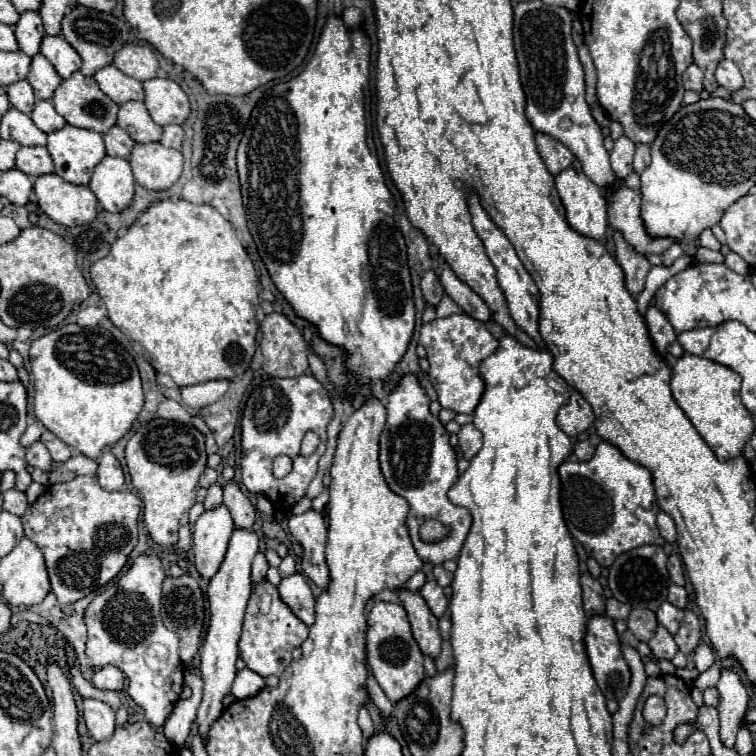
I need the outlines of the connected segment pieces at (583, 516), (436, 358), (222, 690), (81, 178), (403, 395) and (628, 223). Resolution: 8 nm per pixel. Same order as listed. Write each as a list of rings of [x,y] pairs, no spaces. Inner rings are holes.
[[[603,441],[591,461],[565,461],[559,467],[561,477],[561,505],[563,505],[563,517],[571,531],[571,535],[585,547],[585,551],[597,559],[601,567],[611,567],[613,561],[635,547],[641,545],[663,545],[665,539],[659,535],[659,529],[655,525],[655,517],[659,513],[659,505],[653,491],[653,479],[651,473],[639,465],[629,461],[615,445]]]
[[[449,315],[445,319],[425,323],[421,329],[419,343],[427,351],[427,361],[431,365],[429,379],[439,395],[441,407],[451,409],[455,413],[473,413],[485,389],[485,383],[479,375],[479,363],[481,359],[497,351],[499,341],[487,331],[481,321],[469,315]]]
[[[235,529],[229,539],[229,549],[225,553],[225,559],[209,583],[207,595],[209,595],[211,621],[209,621],[209,629],[207,629],[203,647],[201,647],[201,677],[205,681],[205,689],[203,689],[203,701],[201,701],[199,713],[197,713],[197,731],[203,739],[203,743],[207,743],[211,725],[221,717],[223,699],[225,699],[225,695],[229,695],[235,673],[237,673],[237,669],[235,669],[235,661],[239,657],[237,643],[241,637],[245,607],[247,607],[247,601],[251,595],[251,561],[257,551],[259,551],[259,539],[255,535],[255,531]]]
[[[73,125],[49,133],[47,149],[55,163],[55,173],[73,185],[87,185],[95,165],[107,155],[101,133]]]
[[[405,375],[395,387],[395,391],[389,395],[387,427],[381,435],[379,461],[389,489],[405,497],[409,503],[409,515],[405,525],[409,529],[409,537],[417,555],[433,565],[441,565],[447,559],[455,559],[469,533],[471,513],[465,507],[453,505],[447,497],[447,491],[459,477],[455,453],[449,445],[449,433],[445,431],[441,421],[431,415],[429,397],[425,395],[415,375]],[[425,519],[441,521],[443,525],[451,527],[451,533],[437,543],[423,543],[419,539],[419,527]]]
[[[617,185],[607,197],[609,225],[623,235],[623,239],[641,255],[661,255],[673,243],[673,237],[651,237],[641,219],[641,193],[625,185]]]

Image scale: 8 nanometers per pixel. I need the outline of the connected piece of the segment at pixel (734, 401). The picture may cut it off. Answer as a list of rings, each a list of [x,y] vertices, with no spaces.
[[[685,353],[673,365],[673,379],[671,379],[673,399],[685,411],[689,421],[695,425],[695,429],[713,449],[719,461],[729,461],[733,457],[739,457],[743,453],[747,439],[751,439],[755,433],[751,413],[741,403],[739,389],[741,389],[739,373],[709,359]]]

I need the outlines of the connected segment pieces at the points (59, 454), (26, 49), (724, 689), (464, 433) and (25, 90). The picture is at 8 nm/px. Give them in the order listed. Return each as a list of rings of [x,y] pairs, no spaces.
[[[43,431],[43,435],[41,435],[39,441],[45,443],[45,447],[49,449],[53,461],[63,463],[63,461],[67,461],[67,459],[71,457],[71,449],[69,449],[69,447],[67,447],[59,437],[57,437],[57,435],[53,435],[51,431]]]
[[[37,11],[21,13],[21,19],[15,25],[15,35],[17,35],[19,47],[23,53],[27,53],[29,57],[39,53],[45,31],[43,31],[43,23],[41,23],[41,17],[37,15]]]
[[[727,667],[721,671],[717,691],[719,691],[717,709],[719,709],[719,719],[721,719],[721,741],[733,747],[735,735],[741,727],[741,719],[747,713],[749,693],[735,667]]]
[[[471,423],[469,425],[463,425],[457,437],[459,437],[459,447],[461,447],[465,459],[471,459],[481,449],[483,435]]]
[[[17,81],[17,83],[11,83],[5,87],[7,95],[9,95],[9,101],[15,109],[23,111],[23,113],[31,113],[33,107],[35,107],[35,93],[33,93],[33,87],[27,83],[27,81]]]

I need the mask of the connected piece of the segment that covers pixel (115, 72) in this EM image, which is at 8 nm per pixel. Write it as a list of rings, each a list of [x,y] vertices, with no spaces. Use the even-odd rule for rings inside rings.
[[[115,65],[103,67],[101,71],[95,73],[95,81],[99,83],[101,91],[113,99],[117,105],[127,103],[127,101],[143,101],[145,91],[143,91],[143,83],[121,73]]]

